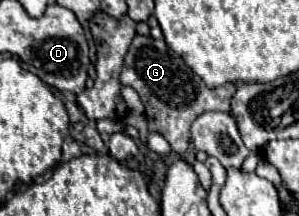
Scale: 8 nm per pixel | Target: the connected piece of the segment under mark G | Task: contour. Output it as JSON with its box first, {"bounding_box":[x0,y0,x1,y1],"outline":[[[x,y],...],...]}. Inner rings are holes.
{"bounding_box":[120,36,234,154],"outline":[[[136,36],[128,48],[124,68],[120,74],[124,86],[132,86],[146,106],[148,130],[160,132],[172,146],[174,152],[182,154],[190,142],[192,122],[210,110],[230,112],[230,98],[234,94],[234,84],[224,84],[218,88],[208,88],[198,74],[194,74],[186,62],[168,48],[164,40],[154,40],[152,36]]]}

